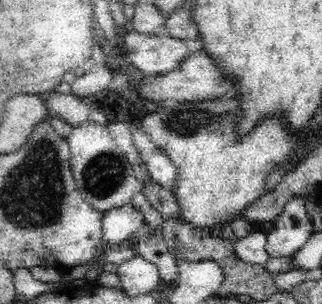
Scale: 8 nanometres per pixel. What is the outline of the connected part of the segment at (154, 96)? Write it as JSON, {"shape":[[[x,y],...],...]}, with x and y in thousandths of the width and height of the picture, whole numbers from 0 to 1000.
{"shape":[[[593,171],[587,184],[575,184],[575,197],[562,197],[562,211],[550,211],[550,224],[481,250],[450,250],[425,283],[425,296],[438,322],[475,336],[475,349],[512,329],[550,329],[556,342],[637,336],[655,322],[693,322],[724,296],[724,276],[711,276],[711,263],[699,257],[705,250],[686,250],[686,224],[674,224],[637,171],[606,171],[606,178]]]}

